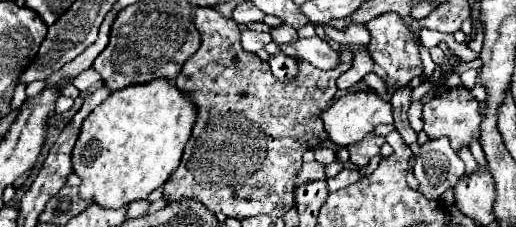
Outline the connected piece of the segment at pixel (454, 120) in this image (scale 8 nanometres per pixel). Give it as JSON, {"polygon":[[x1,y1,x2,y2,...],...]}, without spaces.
{"polygon":[[446,89,440,95,436,95,432,101,428,101,424,105,424,131,430,139,438,139,438,137,448,137,450,145,458,151,462,145,468,145,472,137,480,135,480,121,482,121,482,113,480,113,480,103,470,95,468,89,462,91,452,91]]}

